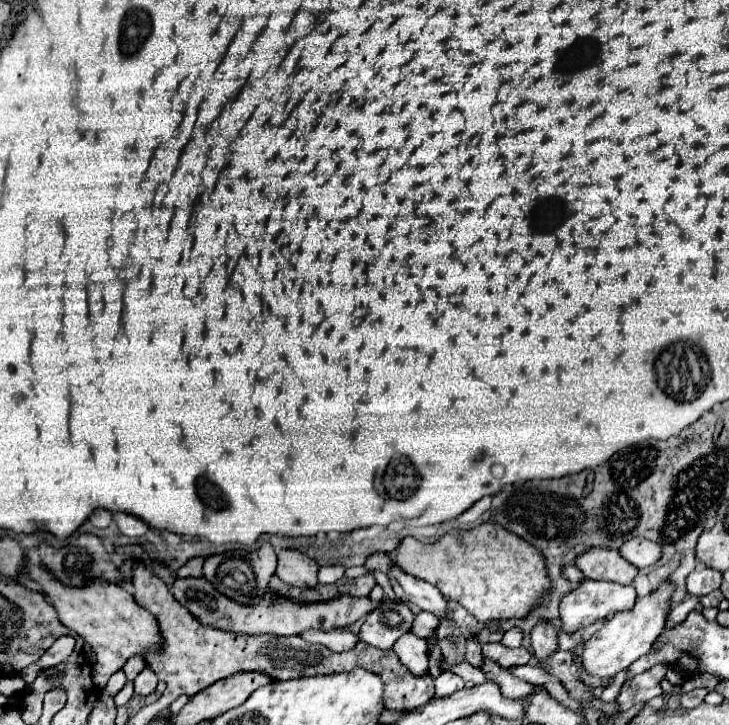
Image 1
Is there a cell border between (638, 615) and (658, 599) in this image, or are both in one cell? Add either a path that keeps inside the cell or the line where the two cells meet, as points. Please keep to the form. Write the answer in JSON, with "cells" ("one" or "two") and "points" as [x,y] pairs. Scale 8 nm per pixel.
{"cells":"one","points":[[648,606]]}

